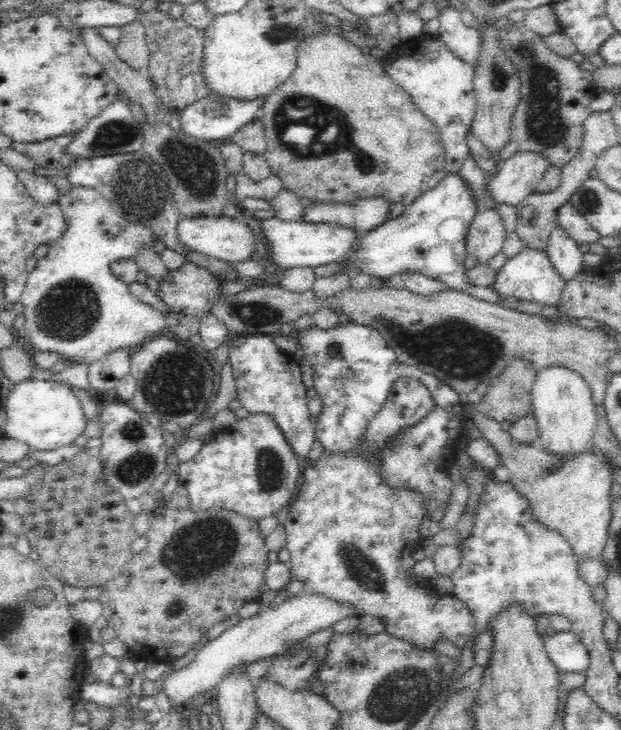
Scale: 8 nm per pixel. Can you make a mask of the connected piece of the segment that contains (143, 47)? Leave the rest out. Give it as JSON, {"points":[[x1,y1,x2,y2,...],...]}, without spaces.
{"points":[[134,22,134,30,130,30,130,26,127,24,123,25,121,30,123,34,115,48,117,55,128,67,144,71,149,62,145,28,140,22]]}

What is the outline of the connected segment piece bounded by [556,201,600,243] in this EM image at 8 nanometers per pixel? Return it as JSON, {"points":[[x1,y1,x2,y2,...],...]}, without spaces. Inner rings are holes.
{"points":[[570,201,564,202,557,209,556,226,564,229,572,240,578,242,598,242,600,235,586,222,584,216,578,213]]}

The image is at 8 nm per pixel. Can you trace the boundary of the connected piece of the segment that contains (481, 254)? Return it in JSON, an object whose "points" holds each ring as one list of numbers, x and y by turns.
{"points":[[492,209,478,211,468,228,466,236,466,257,472,256,476,264,486,265,502,251,506,240,506,228,500,216]]}

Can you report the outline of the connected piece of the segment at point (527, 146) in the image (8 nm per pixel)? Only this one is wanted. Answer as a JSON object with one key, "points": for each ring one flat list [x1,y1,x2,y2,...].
{"points":[[514,11,506,17,510,26,496,30,498,45,506,58,514,64,520,80,520,100,512,114,511,135,499,156,503,162,515,154,530,151,546,157,550,164,562,168,578,154,583,141,585,120,593,112,591,104,596,96,593,72,581,71,576,62,552,52,542,37,523,23,523,17,523,11]]}

